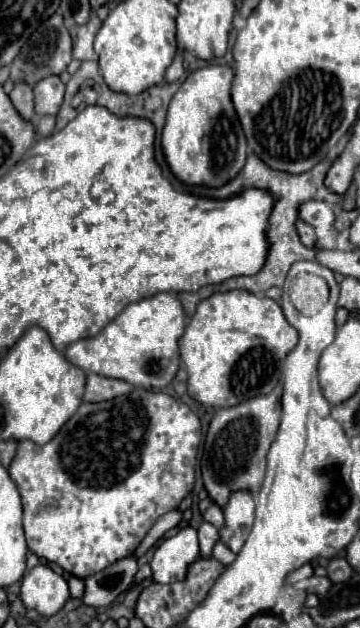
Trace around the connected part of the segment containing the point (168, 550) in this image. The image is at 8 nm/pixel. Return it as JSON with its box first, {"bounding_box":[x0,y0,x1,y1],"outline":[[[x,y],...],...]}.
{"bounding_box":[151,526,199,584],"outline":[[[187,526],[175,536],[165,538],[157,548],[151,564],[153,580],[159,584],[171,584],[185,578],[187,566],[199,558],[197,530]]]}

